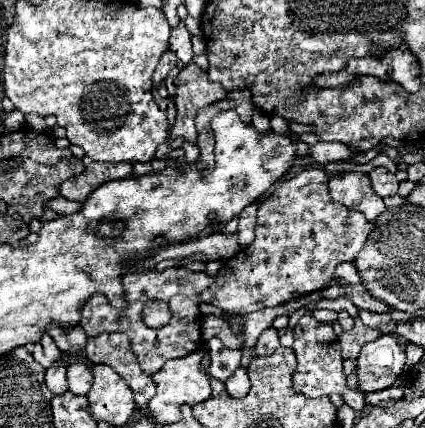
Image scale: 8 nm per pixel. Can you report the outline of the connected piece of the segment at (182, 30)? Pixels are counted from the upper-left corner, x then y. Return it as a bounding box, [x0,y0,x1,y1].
[170,21,194,67]

